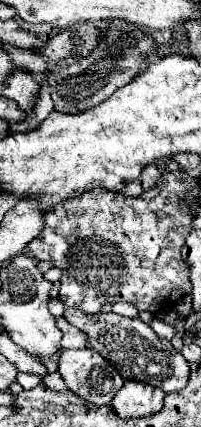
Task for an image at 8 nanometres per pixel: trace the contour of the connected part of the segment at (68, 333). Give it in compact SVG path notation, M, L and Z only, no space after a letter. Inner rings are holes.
M63 317L57 319L57 327L59 327L59 331L63 333L63 339L61 339L59 349L83 349L83 347L87 347L87 337L85 337L85 333L81 333L81 331L75 329L73 325L69 325Z

